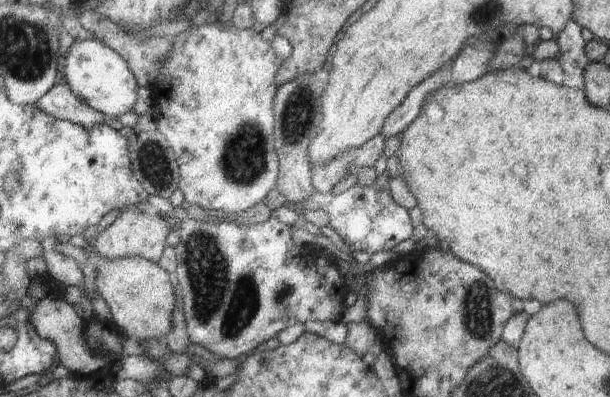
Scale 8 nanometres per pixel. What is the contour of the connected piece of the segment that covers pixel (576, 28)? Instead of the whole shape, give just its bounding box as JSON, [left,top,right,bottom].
[555,20,590,88]

